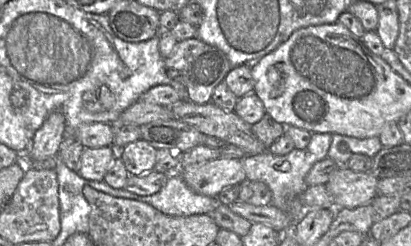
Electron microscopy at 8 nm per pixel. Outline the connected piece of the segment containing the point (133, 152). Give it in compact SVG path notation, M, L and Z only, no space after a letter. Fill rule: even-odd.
M140 138L117 151L130 175L155 171L157 149L144 139Z

